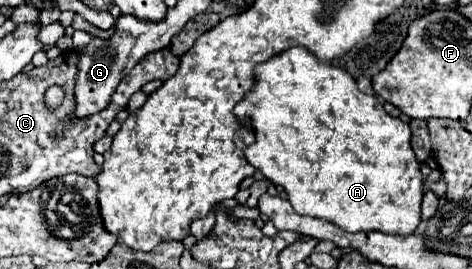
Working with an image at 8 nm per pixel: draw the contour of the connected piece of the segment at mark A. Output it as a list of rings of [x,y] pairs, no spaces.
[[[290,48],[256,68],[254,90],[234,106],[242,122],[250,122],[256,142],[246,148],[246,158],[272,184],[282,186],[292,208],[302,216],[334,222],[346,232],[378,230],[390,236],[410,236],[422,218],[424,178],[410,146],[410,126],[386,114],[376,96],[358,90],[346,70],[318,62],[304,48]]]

